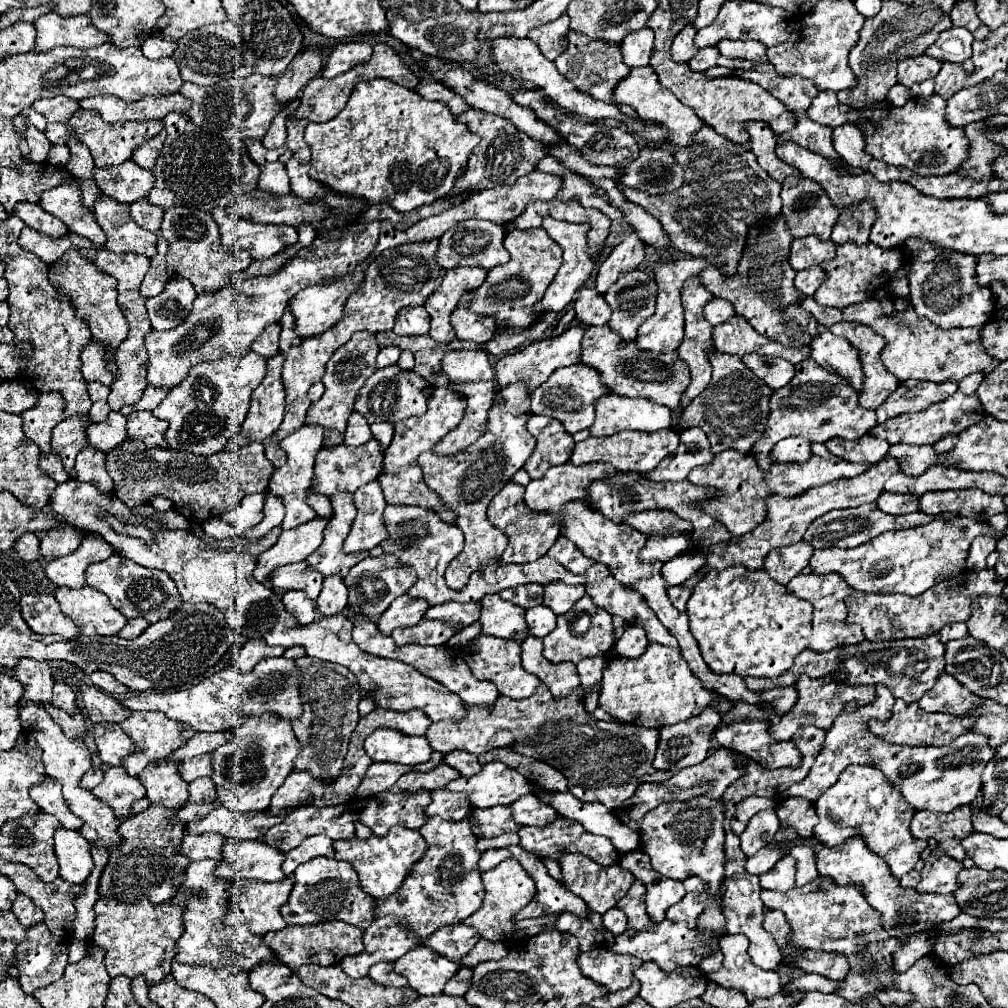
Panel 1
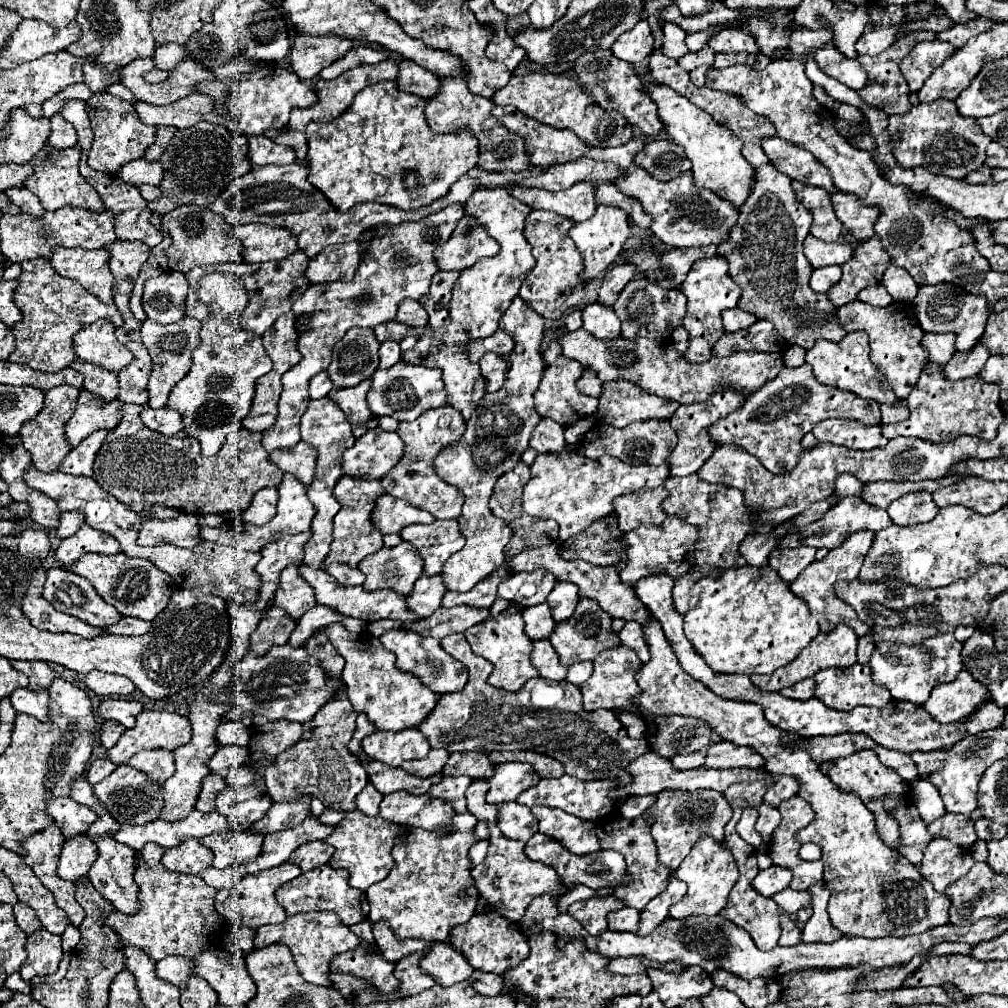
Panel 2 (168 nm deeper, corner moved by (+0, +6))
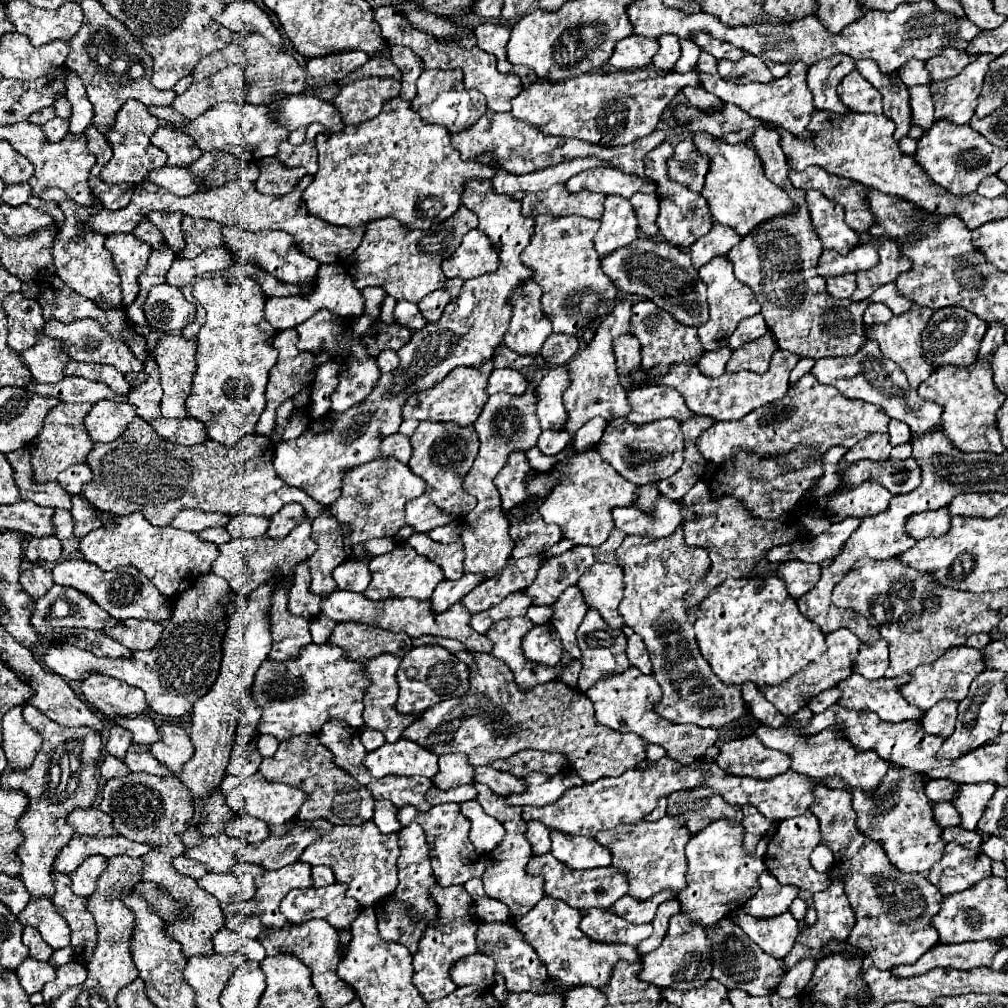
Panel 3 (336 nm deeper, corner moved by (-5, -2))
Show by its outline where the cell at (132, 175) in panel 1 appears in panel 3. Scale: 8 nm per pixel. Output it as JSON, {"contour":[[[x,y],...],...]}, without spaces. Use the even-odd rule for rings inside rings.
{"contour":[[[163,167],[163,169],[151,171],[149,181],[181,197],[193,195],[201,189],[201,181],[185,167]]]}

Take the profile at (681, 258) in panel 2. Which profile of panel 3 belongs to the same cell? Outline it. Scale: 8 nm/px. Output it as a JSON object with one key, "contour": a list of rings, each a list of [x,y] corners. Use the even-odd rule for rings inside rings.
{"contour":[[[715,225],[711,229],[711,233],[707,233],[705,237],[697,239],[691,245],[691,259],[693,259],[693,267],[699,269],[705,263],[709,263],[713,257],[717,255],[725,255],[729,253],[737,243],[741,241],[741,237],[737,235],[735,229],[731,227],[723,227],[723,225]]]}

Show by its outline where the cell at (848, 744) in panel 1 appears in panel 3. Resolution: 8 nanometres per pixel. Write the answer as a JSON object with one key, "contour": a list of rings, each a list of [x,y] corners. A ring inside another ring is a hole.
{"contour":[[[979,783],[979,785],[961,785],[953,805],[963,817],[961,827],[973,831],[977,827],[977,821],[981,819],[989,799],[993,795],[993,785],[991,783]]]}

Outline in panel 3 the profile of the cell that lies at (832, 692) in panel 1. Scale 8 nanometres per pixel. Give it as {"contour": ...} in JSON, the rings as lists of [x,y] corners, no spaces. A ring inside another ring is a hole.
{"contour":[[[855,673],[855,677],[849,677],[841,685],[843,697],[839,703],[847,709],[875,711],[883,721],[921,721],[925,713],[919,711],[919,707],[911,707],[899,691],[907,681],[911,681],[909,673],[895,679],[881,677],[875,681]]]}

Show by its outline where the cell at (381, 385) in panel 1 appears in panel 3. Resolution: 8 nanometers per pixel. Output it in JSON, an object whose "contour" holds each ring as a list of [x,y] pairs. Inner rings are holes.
{"contour":[[[493,361],[485,363],[479,369],[473,369],[473,367],[455,367],[435,387],[415,393],[415,397],[413,397],[415,401],[409,401],[403,407],[403,417],[405,419],[419,419],[419,421],[455,421],[455,423],[461,423],[461,425],[475,423],[475,419],[479,417],[483,405],[489,399],[485,387],[487,387],[487,379],[489,379],[493,369],[495,369]]]}

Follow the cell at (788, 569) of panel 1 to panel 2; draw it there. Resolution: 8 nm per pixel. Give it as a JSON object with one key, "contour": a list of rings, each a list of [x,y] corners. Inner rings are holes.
{"contour":[[[796,547],[796,549],[776,549],[770,553],[770,567],[786,581],[792,583],[812,561],[816,549],[814,547]]]}

